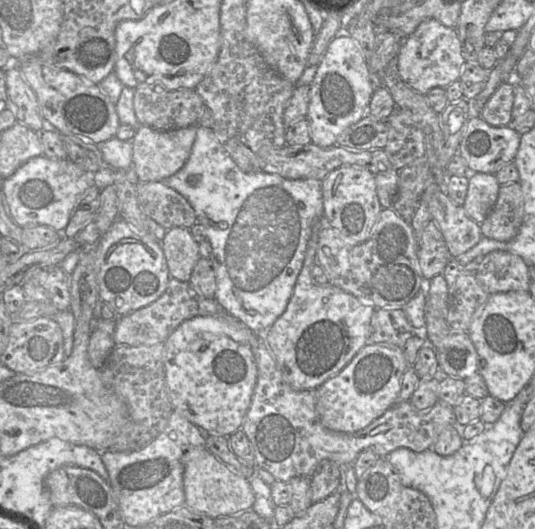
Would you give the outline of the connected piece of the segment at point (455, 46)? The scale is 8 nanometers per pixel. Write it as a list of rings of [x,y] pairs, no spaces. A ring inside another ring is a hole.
[[[435,19],[421,22],[414,33],[404,39],[397,54],[401,79],[423,96],[433,88],[447,88],[458,81],[465,62],[456,28],[449,28]]]

